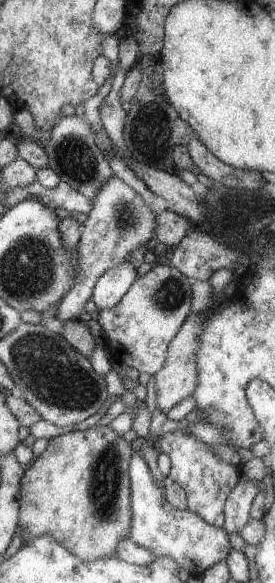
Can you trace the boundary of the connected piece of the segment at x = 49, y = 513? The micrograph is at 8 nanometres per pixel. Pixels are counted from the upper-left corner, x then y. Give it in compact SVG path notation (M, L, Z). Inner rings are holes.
M110 426L71 430L51 438L45 451L31 462L22 477L18 527L24 536L23 543L39 536L53 536L81 561L96 562L100 559L117 558L119 542L129 539L132 528L128 467L135 450L135 443L127 442Z

